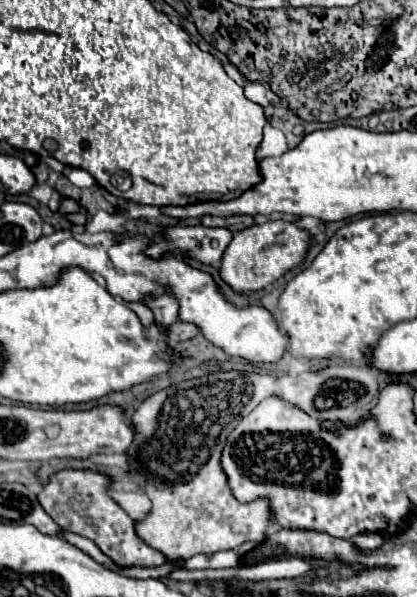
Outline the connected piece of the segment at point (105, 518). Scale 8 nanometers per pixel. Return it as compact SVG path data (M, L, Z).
M60 470L50 476L44 490L38 494L40 506L52 516L56 524L62 528L76 532L80 536L90 538L108 558L112 558L116 564L126 566L162 566L162 564L174 564L184 566L182 562L166 562L158 550L152 546L146 546L142 538L138 538L134 530L134 518L128 516L108 494L108 488L112 484L112 478L94 472L94 470Z

